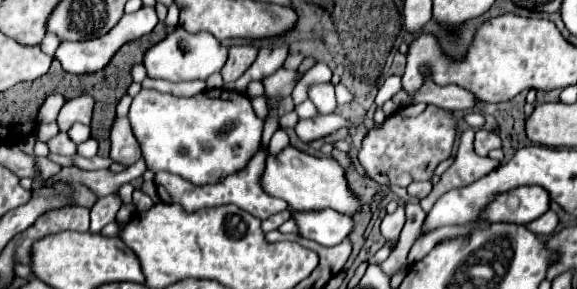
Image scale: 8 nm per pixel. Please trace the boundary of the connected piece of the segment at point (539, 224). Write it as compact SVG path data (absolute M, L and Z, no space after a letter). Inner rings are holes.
M546 211L542 217L528 223L526 229L530 229L532 233L536 233L540 237L550 237L556 231L556 225L558 225L558 215L554 211Z

